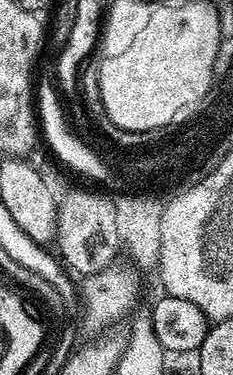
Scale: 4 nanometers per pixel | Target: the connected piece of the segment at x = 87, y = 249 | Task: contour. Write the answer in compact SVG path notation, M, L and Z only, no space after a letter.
M72 189L57 204L56 246L64 265L82 277L97 275L115 264L115 257L122 246L115 224L115 203L111 196L96 189Z

